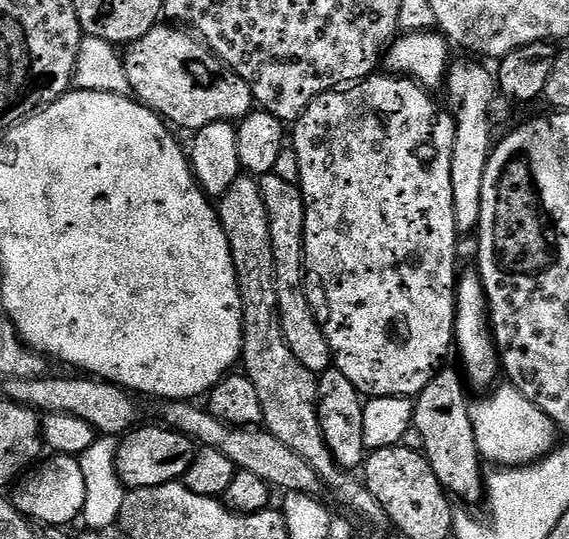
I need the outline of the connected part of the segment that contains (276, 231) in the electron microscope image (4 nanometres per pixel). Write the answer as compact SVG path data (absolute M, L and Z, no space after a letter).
M274 173L263 174L258 178L260 196L264 196L264 208L268 208L268 228L272 232L272 256L276 260L276 300L278 315L284 332L284 340L315 376L331 369L330 345L322 331L322 325L314 314L310 296L306 293L306 249L304 248L304 216L306 205L299 183L289 183Z

